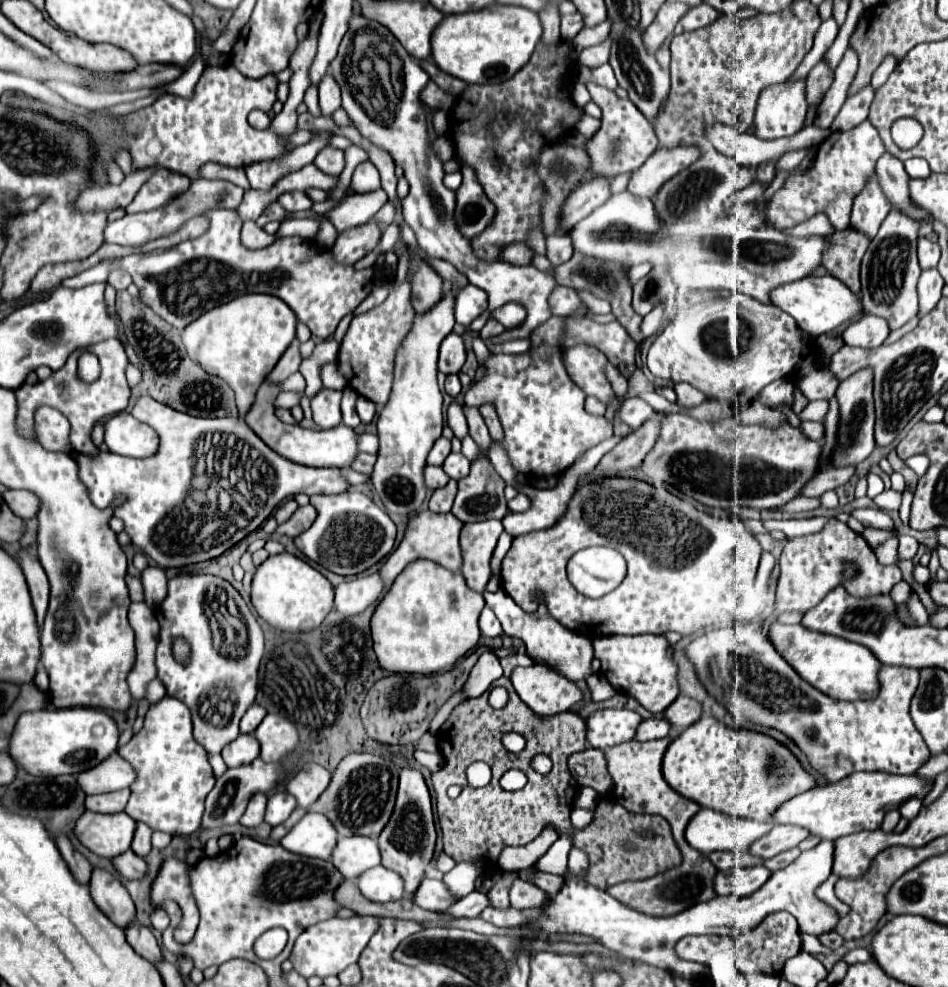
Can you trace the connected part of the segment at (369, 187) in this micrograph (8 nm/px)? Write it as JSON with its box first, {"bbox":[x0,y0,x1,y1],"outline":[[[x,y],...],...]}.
{"bbox":[350,161,380,193],"outline":[[[370,161],[360,163],[360,165],[356,167],[356,171],[354,171],[354,175],[352,175],[350,187],[354,189],[354,193],[370,193],[370,191],[380,189],[378,169],[376,169]]]}

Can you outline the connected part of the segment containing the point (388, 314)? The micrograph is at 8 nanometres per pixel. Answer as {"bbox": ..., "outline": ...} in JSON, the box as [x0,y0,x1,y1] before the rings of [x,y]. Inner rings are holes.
{"bbox":[338,277,414,405],"outline":[[[408,277],[400,287],[392,287],[388,299],[370,309],[364,315],[358,315],[352,319],[344,341],[340,345],[338,355],[338,369],[346,377],[348,385],[352,385],[362,397],[370,399],[372,403],[384,405],[392,391],[392,379],[394,379],[394,355],[400,345],[400,341],[406,337],[406,333],[412,327],[414,321],[414,309],[412,309],[412,291]]]}

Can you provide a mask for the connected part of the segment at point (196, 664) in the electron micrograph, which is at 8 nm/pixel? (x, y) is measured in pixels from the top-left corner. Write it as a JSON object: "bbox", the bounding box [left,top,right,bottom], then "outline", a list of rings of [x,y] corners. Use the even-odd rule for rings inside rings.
{"bbox":[156,575,264,753],"outline":[[[176,575],[168,581],[168,593],[164,601],[156,607],[156,619],[160,623],[156,667],[158,679],[162,681],[166,695],[180,699],[192,713],[194,739],[208,751],[220,753],[224,745],[234,741],[240,731],[238,723],[246,709],[254,703],[258,685],[258,665],[264,655],[264,633],[252,613],[246,615],[248,627],[248,651],[242,657],[220,655],[214,649],[214,639],[210,631],[210,621],[204,613],[204,597],[208,585],[218,581],[214,575]],[[184,637],[192,647],[190,663],[182,665],[172,655],[172,639]]]}

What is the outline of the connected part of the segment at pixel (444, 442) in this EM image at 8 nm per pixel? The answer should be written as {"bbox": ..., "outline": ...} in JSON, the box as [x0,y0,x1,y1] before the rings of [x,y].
{"bbox":[428,437,450,465],"outline":[[[440,437],[428,455],[428,465],[442,465],[448,455],[450,455],[450,441],[446,437]]]}

